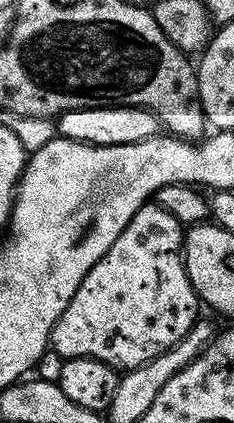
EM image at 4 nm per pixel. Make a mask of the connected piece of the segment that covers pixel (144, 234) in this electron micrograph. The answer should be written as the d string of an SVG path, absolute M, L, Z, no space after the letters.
M154 203L141 206L133 219L129 219L125 231L117 235L113 247L109 247L85 275L73 299L69 299L65 311L51 329L50 348L64 359L92 357L113 366L116 371L126 371L149 363L149 359L176 345L201 317L201 302L189 283L183 262L184 232L184 226L161 206Z

